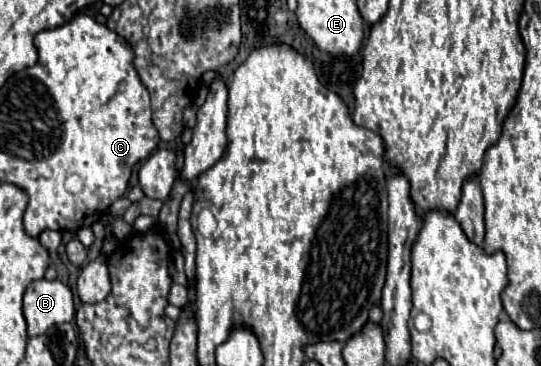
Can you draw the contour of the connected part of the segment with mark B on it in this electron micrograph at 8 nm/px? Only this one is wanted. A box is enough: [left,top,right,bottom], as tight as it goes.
[23,280,75,336]

